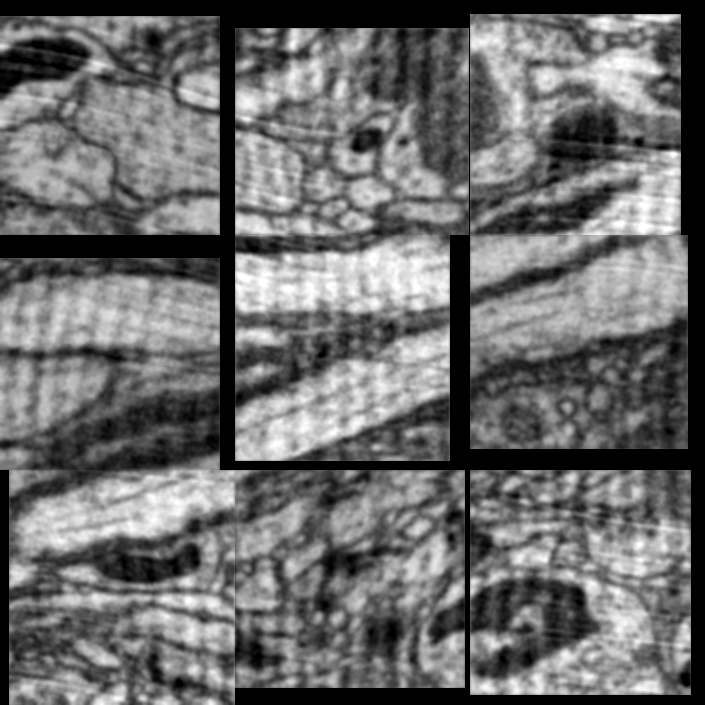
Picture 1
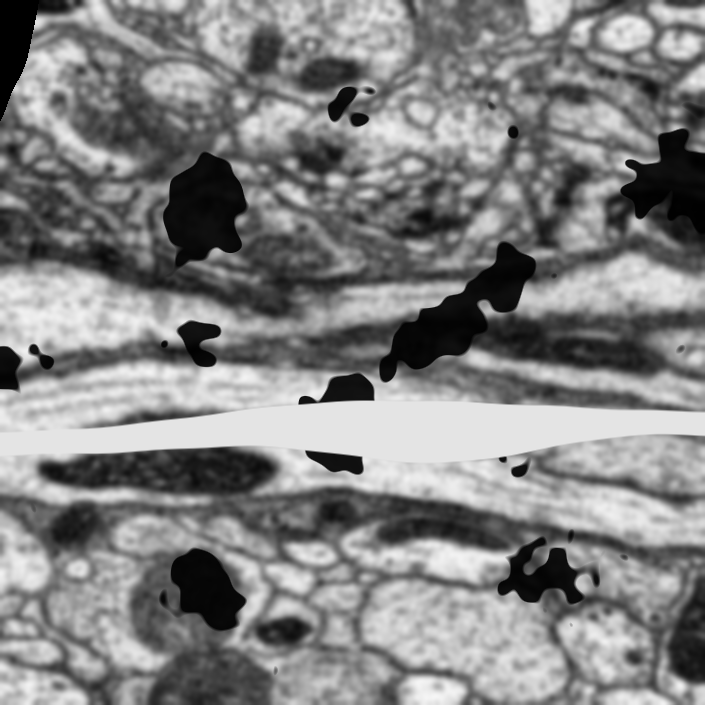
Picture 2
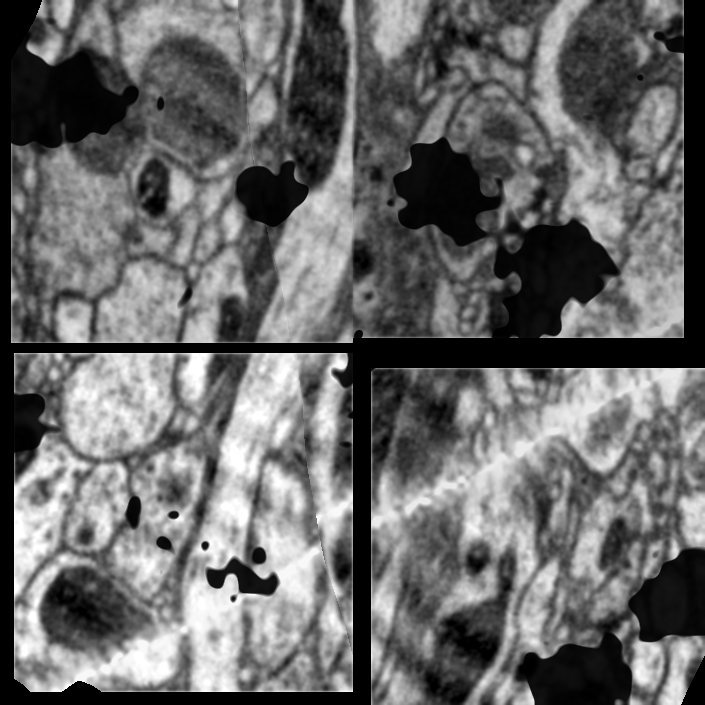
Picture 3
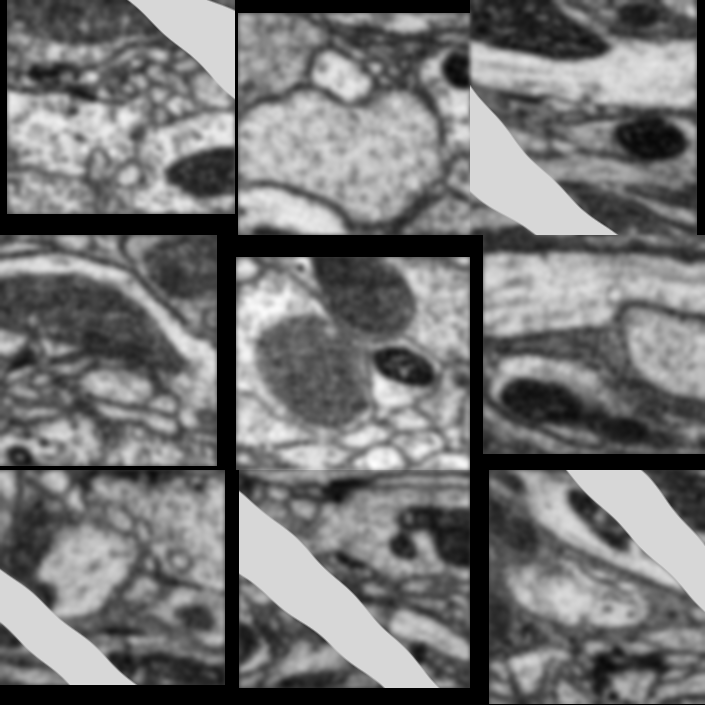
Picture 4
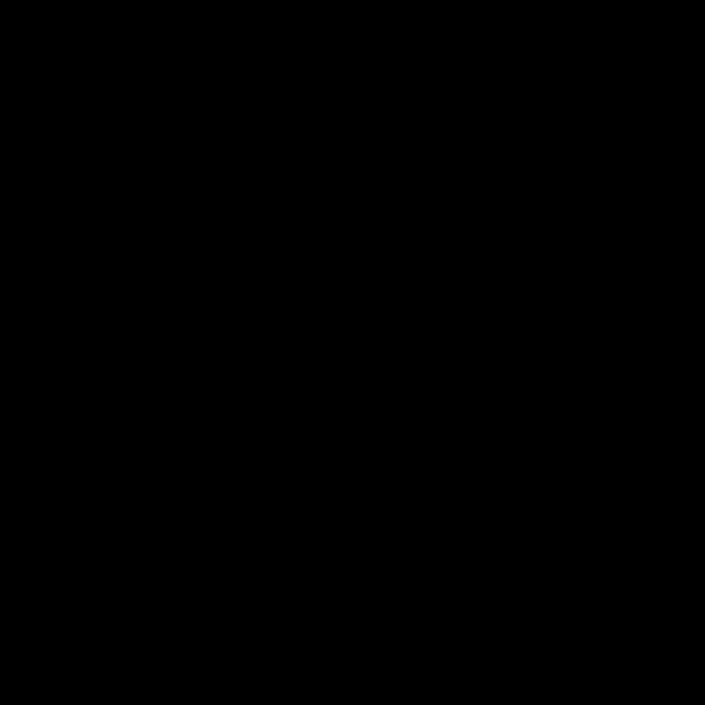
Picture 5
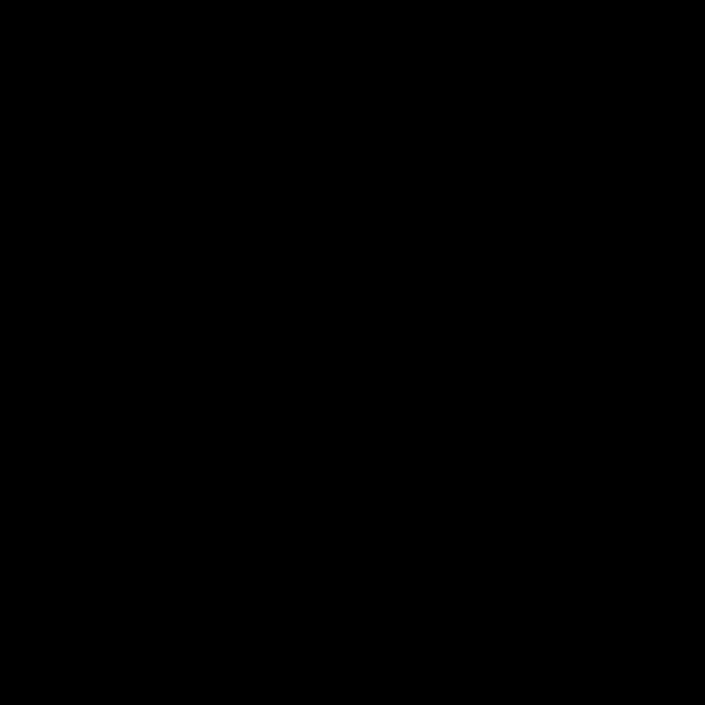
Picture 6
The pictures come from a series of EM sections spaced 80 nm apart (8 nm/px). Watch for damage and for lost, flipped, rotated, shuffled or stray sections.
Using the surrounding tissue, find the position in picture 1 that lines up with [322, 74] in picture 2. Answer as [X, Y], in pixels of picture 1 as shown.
[498, 610]

